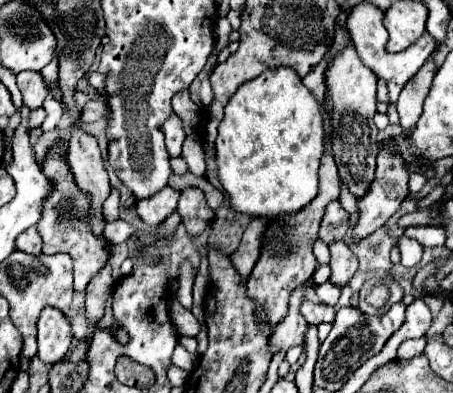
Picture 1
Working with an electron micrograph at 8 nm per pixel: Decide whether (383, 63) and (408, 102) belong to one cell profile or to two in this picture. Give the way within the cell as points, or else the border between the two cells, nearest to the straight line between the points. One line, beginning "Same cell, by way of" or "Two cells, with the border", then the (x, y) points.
Two cells, with the border (396, 103), (404, 84), (410, 78), (413, 78), (416, 72), (421, 70), (421, 67), (428, 61), (428, 58), (434, 54)

